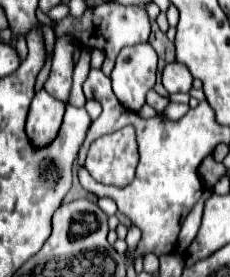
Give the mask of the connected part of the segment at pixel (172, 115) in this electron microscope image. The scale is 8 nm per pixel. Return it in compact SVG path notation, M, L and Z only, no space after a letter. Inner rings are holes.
M169 104L169 106L167 106L167 110L163 110L163 112L161 112L161 116L163 116L165 120L177 122L177 120L181 120L181 118L187 114L187 110L189 110L189 106L187 106L187 104Z

